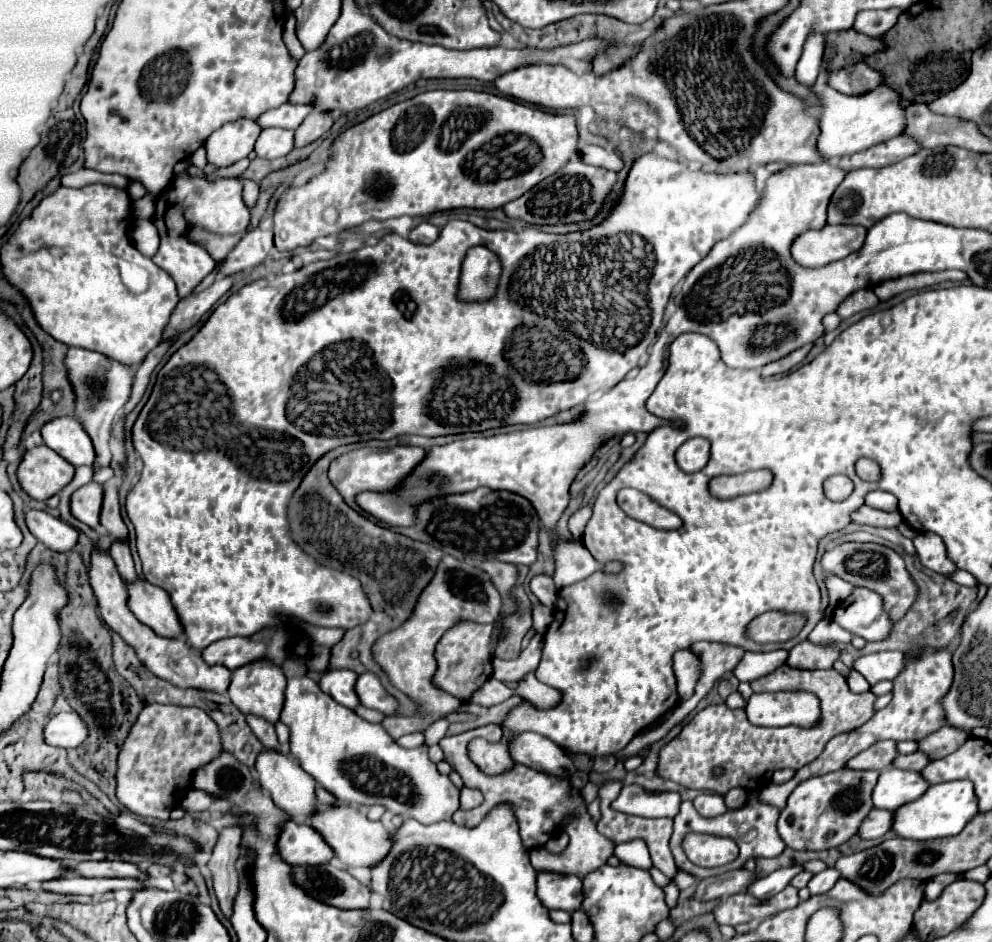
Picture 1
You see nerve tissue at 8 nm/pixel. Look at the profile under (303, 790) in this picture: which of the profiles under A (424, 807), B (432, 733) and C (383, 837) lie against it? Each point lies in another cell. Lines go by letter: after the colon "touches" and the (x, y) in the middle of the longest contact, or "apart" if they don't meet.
A: touches (302, 767)
B: apart
C: touches (313, 814)

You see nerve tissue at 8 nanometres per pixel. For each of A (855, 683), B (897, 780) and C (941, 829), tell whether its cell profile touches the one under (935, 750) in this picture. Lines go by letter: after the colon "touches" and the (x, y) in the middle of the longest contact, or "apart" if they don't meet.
A: apart
B: apart
C: apart

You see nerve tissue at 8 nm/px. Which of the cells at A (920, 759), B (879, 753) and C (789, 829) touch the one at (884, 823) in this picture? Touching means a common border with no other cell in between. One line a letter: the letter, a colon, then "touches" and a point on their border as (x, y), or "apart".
A: apart
B: apart
C: touches (863, 820)

